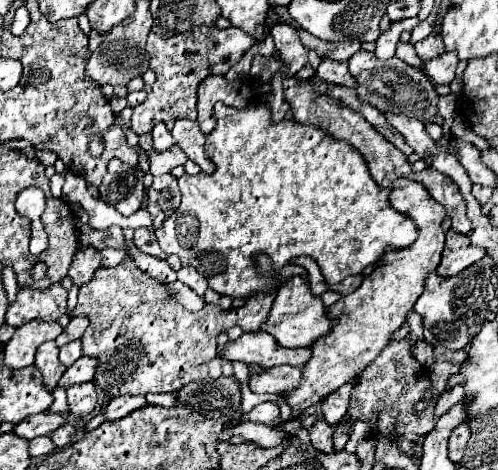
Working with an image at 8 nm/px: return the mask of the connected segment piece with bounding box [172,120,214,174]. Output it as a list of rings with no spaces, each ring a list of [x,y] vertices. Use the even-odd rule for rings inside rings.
[[[176,120],[172,128],[172,136],[176,144],[188,154],[188,158],[202,168],[202,172],[206,174],[214,172],[214,164],[204,156],[206,136],[200,132],[196,120]]]

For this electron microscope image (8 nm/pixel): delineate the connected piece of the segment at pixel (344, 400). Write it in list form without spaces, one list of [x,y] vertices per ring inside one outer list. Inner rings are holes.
[[[358,380],[348,382],[348,384],[344,384],[342,388],[338,388],[336,392],[332,392],[332,394],[324,400],[322,412],[324,412],[324,416],[326,416],[326,422],[328,422],[328,424],[336,426],[336,424],[344,418],[344,414],[348,412],[350,396],[352,396],[352,392],[354,392],[356,384],[358,384]]]

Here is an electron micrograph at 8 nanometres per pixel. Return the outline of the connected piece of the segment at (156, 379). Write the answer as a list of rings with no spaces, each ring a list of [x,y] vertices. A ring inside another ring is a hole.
[[[124,258],[116,268],[98,268],[92,280],[80,286],[78,304],[70,316],[86,316],[90,320],[90,326],[80,340],[84,354],[100,362],[92,380],[94,386],[108,398],[118,398],[124,394],[146,396],[158,392],[176,392],[190,382],[206,378],[208,362],[218,354],[218,334],[226,332],[232,326],[240,326],[244,332],[262,330],[262,324],[270,314],[272,300],[274,296],[266,296],[266,292],[260,292],[258,296],[250,296],[240,308],[222,310],[216,304],[206,304],[200,312],[188,312],[168,294],[168,290],[158,280],[142,272],[132,258]]]

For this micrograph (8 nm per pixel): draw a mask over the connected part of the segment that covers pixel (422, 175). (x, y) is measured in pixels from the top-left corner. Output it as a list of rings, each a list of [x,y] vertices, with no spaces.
[[[426,168],[422,172],[410,172],[410,176],[406,176],[406,178],[420,182],[430,192],[430,196],[446,208],[446,214],[452,220],[452,228],[456,232],[460,232],[460,234],[470,232],[470,220],[466,218],[464,198],[458,192],[458,186],[448,176],[442,176],[440,172]]]

